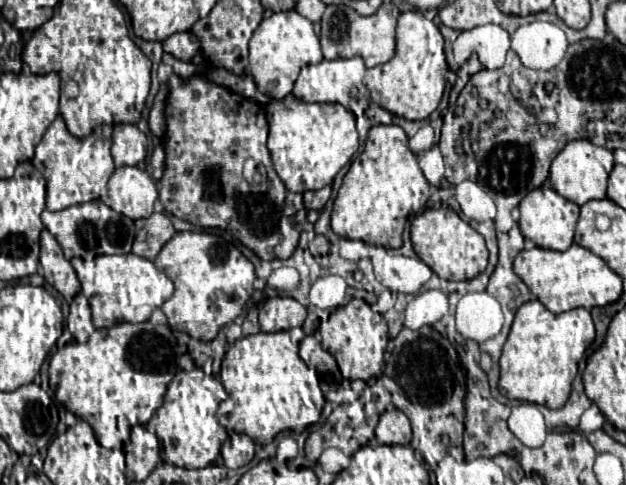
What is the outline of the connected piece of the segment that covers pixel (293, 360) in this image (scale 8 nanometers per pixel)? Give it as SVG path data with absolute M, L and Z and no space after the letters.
M258 332L230 344L224 362L222 362L222 384L228 392L228 398L218 408L218 422L226 430L244 432L258 444L268 444L282 430L302 432L308 426L320 420L320 412L325 404L325 397L320 387L320 378L316 370L308 368L298 356L298 344L294 344L288 332Z

